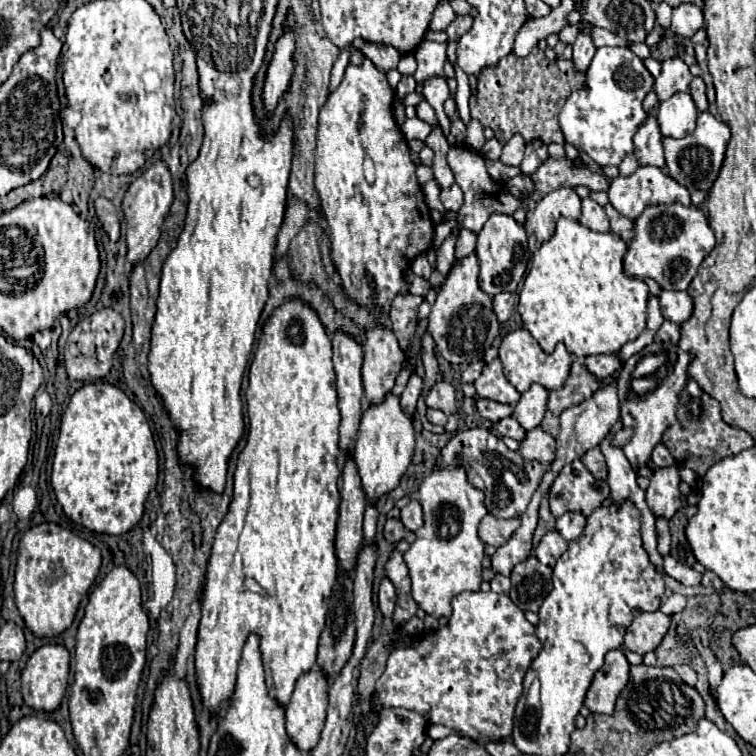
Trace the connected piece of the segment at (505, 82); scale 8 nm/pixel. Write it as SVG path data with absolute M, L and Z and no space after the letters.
M535 47L525 59L509 53L493 71L479 75L477 95L471 97L471 117L481 121L481 125L495 131L495 139L503 145L511 135L521 133L525 141L539 139L545 145L565 143L559 127L559 111L573 91L585 87L585 73L577 71L571 59L549 61L545 53Z

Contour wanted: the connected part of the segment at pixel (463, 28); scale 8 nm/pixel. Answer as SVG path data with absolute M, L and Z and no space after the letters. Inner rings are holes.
M457 15L457 17L455 17L455 21L447 27L449 41L451 41L451 39L459 39L461 35L465 35L465 33L469 31L471 23L473 23L473 19L471 19L469 15Z

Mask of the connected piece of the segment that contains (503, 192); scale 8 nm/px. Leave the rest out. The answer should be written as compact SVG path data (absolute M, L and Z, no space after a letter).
M455 145L455 147L451 147L449 153L447 153L447 161L449 161L449 167L451 167L453 175L455 175L455 183L461 187L461 191L463 191L463 195L465 195L465 203L463 203L463 207L457 211L457 227L453 227L453 231L451 231L453 235L459 235L461 229L467 229L467 231L471 231L471 233L479 233L491 213L497 211L497 213L511 215L515 209L521 207L523 201L521 201L519 197L511 195L505 185L501 185L501 183L497 183L497 181L493 183L491 175L487 173L485 159L483 159L483 155L481 155L479 151L469 149L467 145Z

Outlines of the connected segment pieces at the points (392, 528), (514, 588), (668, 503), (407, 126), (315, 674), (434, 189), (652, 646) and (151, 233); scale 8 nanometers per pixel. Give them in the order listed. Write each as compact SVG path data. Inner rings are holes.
M387 519L385 523L385 539L391 543L397 543L399 539L405 537L405 527L401 525L399 519Z
M533 555L515 565L511 571L511 601L523 611L539 611L543 599L553 589L551 585L551 569L541 565Z
M657 467L649 477L647 487L647 505L655 515L671 519L673 513L681 507L681 493L679 493L679 467Z
M419 117L405 119L405 123L401 125L401 131L403 131L403 135L405 135L405 139L407 139L407 141L411 141L413 139L425 141L431 130L432 128L430 125L425 123L425 121L421 121Z
M309 671L305 679L297 681L291 703L285 711L287 733L291 743L299 751L313 751L317 745L321 727L325 723L327 685L321 671Z
M435 179L428 181L423 187L423 194L425 195L425 199L427 205L430 209L438 210L440 213L445 213L445 208L439 199L440 187Z
M661 611L639 613L625 633L623 649L645 655L655 651L669 631L669 617Z
M155 161L145 173L141 173L127 189L123 197L123 213L127 219L127 259L135 265L141 263L149 251L157 245L161 235L161 223L173 203L173 181L169 167L163 161Z

